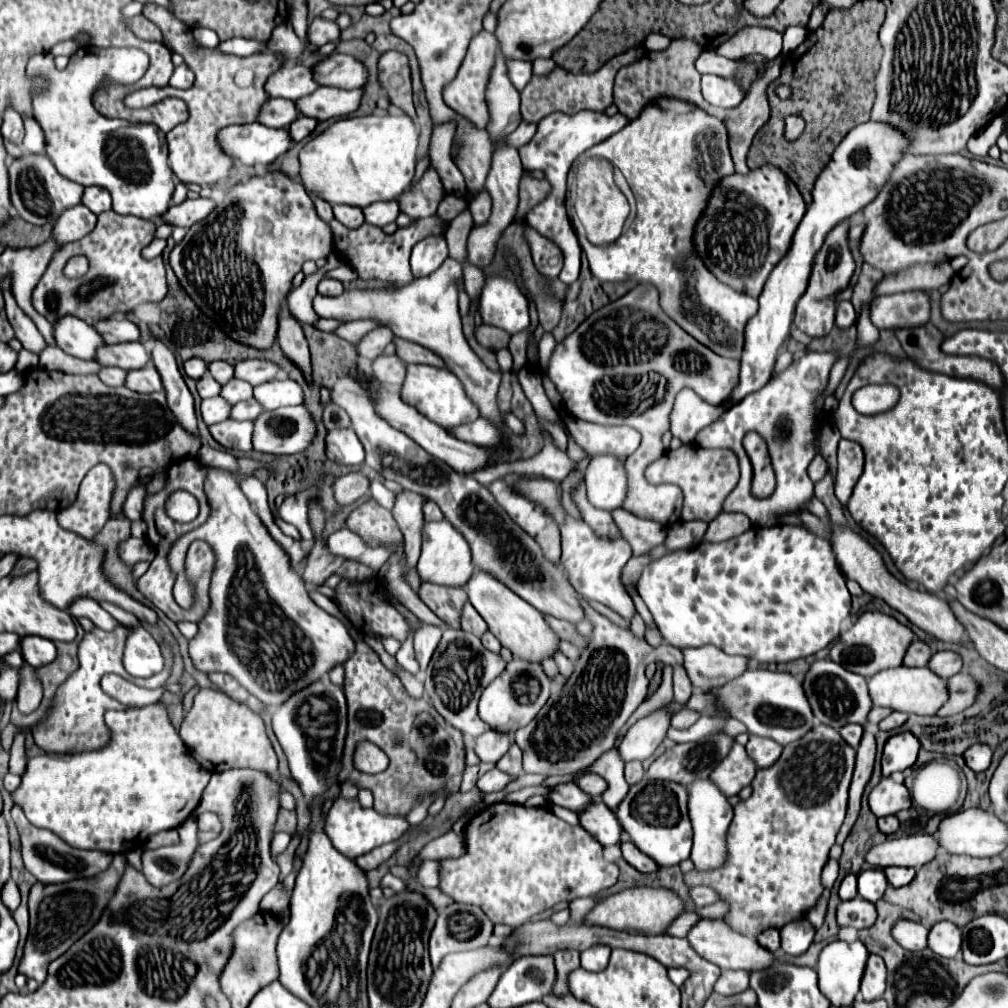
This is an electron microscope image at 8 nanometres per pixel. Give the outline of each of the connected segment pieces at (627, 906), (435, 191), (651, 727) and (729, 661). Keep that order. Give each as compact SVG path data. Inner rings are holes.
M629 888L619 894L613 894L601 902L583 918L581 924L585 926L605 926L613 930L625 930L631 934L663 934L667 924L679 916L683 910L683 902L673 894L671 890L665 888Z
M433 166L425 170L425 174L413 184L407 192L403 192L397 202L403 214L407 214L411 220L421 220L427 216L433 216L437 210L437 204L443 200L445 188L441 184L441 178Z
M655 710L647 718L641 718L639 722L635 722L627 730L623 742L619 744L621 760L623 762L647 760L657 750L657 746L663 742L665 732L669 728L669 720L671 720L669 712Z
M701 646L701 648L683 648L683 668L687 670L691 682L695 688L707 692L709 688L717 688L721 684L725 684L727 680L733 680L735 676L739 676L747 666L747 658L743 656L729 656L719 648L713 646Z

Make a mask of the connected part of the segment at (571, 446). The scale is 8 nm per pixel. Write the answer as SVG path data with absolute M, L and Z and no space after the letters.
M569 434L569 444L567 444L567 450L565 450L565 452L567 452L567 456L569 456L575 464L579 464L579 462L587 456L587 452L575 442L575 438L573 438L571 434Z

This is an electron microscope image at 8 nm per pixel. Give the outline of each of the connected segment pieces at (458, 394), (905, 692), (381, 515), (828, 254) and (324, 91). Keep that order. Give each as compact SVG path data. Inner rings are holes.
M409 364L401 396L403 396L403 402L415 406L417 412L427 416L431 422L443 426L445 430L457 428L459 424L467 424L481 416L477 404L467 396L461 380L457 376L453 376L451 370L445 370L445 368Z
M927 666L925 668L887 668L871 676L869 680L869 696L873 706L885 706L891 710L907 712L907 714L927 714L933 716L947 700L945 680L935 676Z
M369 500L365 504L361 504L357 510L351 512L351 516L347 518L347 528L355 534L359 534L371 548L379 546L379 548L389 548L395 546L395 556L399 558L401 564L401 576L403 580L415 590L419 592L423 580L419 578L415 568L407 566L407 556L403 550L403 534L399 530L399 526L395 524L393 516L389 510L381 508L375 500Z
M845 220L827 234L825 244L815 258L813 272L811 272L811 278L809 278L809 286L807 286L805 294L801 296L801 300L797 302L795 326L801 332L809 334L811 338L821 338L821 336L825 336L833 330L835 310L837 310L835 296L849 286L849 280L851 280L853 272L855 272L855 260L851 256L849 246L847 246L847 220Z
M321 86L311 96L303 96L303 100L297 100L297 108L305 116L317 120L329 120L349 116L361 106L361 100L363 100L363 88L341 90L333 86Z

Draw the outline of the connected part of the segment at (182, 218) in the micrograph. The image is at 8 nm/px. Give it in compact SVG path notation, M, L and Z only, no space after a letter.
M197 198L197 200L185 200L179 206L171 206L165 212L165 222L171 226L193 226L199 220L207 218L215 210L215 202L209 198Z

